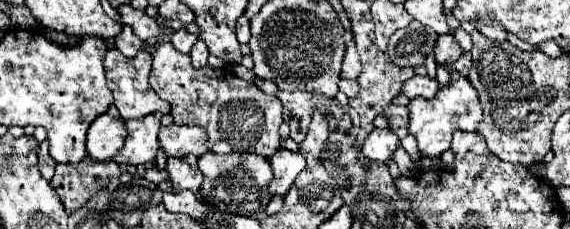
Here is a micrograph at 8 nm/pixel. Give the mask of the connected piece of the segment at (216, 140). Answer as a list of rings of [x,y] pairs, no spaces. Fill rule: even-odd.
[[[162,43],[152,53],[152,73],[150,87],[170,105],[170,113],[176,125],[198,125],[206,129],[208,135],[208,151],[224,155],[224,153],[258,153],[262,157],[272,157],[280,143],[280,123],[282,123],[282,103],[276,95],[262,93],[254,83],[238,79],[232,71],[220,71],[210,65],[202,69],[194,69],[190,63],[190,55],[178,53],[170,43]]]

